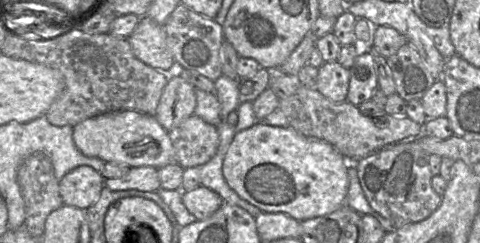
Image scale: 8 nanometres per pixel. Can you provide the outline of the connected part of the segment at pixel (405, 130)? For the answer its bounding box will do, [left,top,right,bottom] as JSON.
[296,85,423,162]

